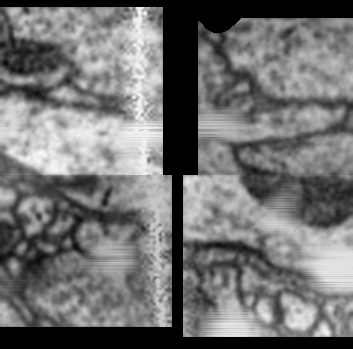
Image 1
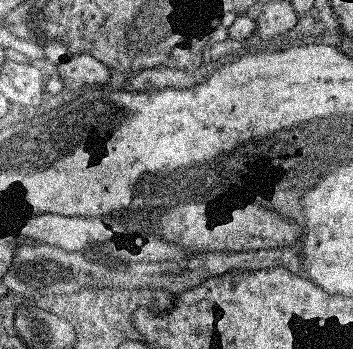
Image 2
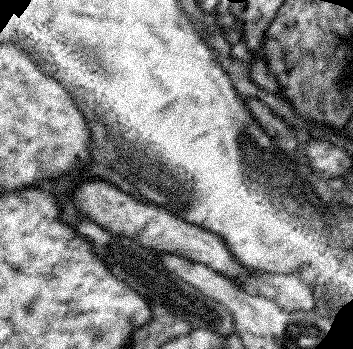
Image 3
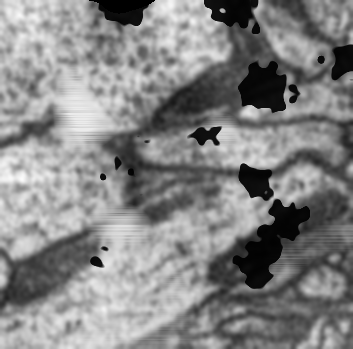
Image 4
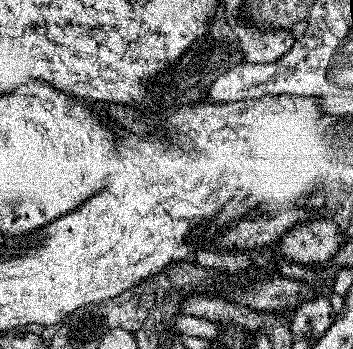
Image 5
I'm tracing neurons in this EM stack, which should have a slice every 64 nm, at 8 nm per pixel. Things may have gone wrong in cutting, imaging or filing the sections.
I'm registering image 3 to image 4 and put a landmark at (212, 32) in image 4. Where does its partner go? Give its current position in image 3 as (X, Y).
(128, 327)

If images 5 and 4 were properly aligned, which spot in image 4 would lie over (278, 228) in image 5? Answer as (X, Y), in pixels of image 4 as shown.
(299, 272)

